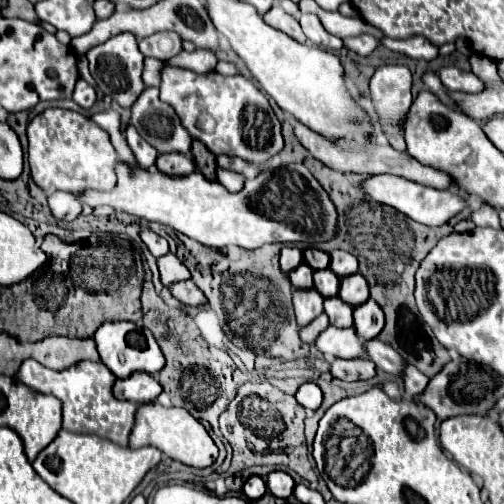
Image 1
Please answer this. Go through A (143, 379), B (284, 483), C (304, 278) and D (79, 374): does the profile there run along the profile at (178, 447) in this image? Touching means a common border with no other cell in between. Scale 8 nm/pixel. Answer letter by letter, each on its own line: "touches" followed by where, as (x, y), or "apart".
A: touches (146, 402)
B: apart
C: apart
D: touches (133, 425)

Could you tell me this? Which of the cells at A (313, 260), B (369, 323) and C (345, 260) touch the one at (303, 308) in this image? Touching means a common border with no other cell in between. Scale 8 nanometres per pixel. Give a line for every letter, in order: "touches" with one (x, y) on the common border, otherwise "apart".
A: apart
B: apart
C: apart

